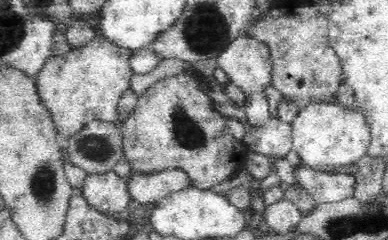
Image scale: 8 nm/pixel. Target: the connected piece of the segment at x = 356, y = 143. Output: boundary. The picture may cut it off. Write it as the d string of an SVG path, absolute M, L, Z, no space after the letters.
M312 101L299 107L291 122L291 137L293 150L299 154L303 166L334 172L353 166L355 160L368 151L371 128L366 109L356 102Z

